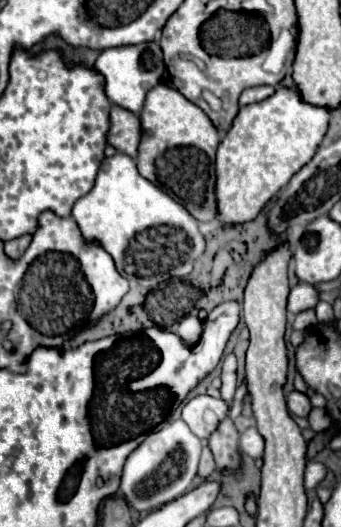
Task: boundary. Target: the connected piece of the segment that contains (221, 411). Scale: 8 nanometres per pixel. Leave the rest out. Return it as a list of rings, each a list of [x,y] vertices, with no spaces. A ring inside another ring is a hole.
[[[200,394],[192,398],[184,410],[182,420],[190,426],[190,430],[198,438],[208,438],[216,424],[220,424],[228,414],[228,404],[222,398],[212,398],[208,394]]]

